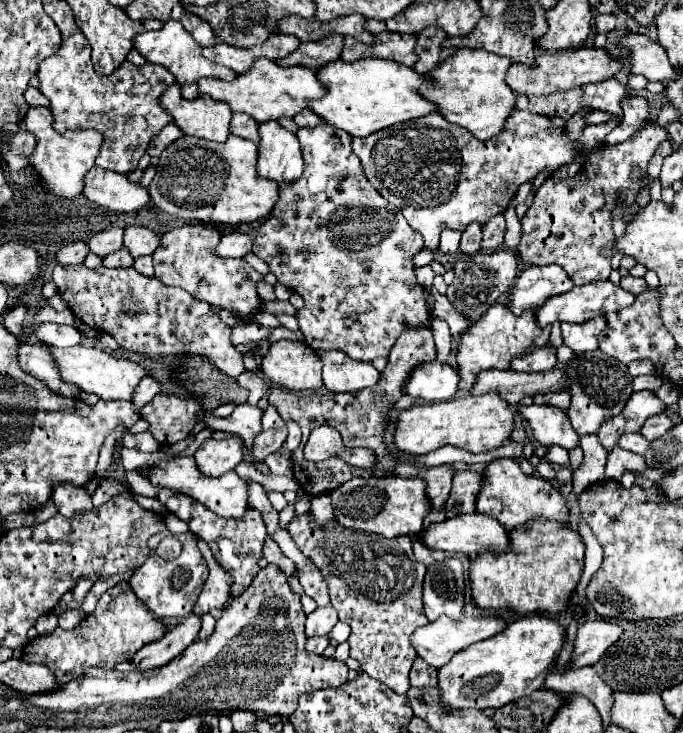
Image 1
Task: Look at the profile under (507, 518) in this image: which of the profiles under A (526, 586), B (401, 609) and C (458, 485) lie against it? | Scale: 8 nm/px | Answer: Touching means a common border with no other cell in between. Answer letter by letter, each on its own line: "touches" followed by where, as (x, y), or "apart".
A: touches (538, 519)
B: apart
C: touches (478, 492)

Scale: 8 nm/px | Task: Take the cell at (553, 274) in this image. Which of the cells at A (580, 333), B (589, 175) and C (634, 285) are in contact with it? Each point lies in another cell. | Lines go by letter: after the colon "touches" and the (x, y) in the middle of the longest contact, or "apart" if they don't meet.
A: apart
B: touches (553, 263)
C: apart

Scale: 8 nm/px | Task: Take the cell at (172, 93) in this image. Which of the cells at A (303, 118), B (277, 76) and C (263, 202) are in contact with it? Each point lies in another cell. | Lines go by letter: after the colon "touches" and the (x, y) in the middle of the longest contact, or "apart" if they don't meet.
A: apart
B: touches (218, 100)
C: touches (208, 138)

